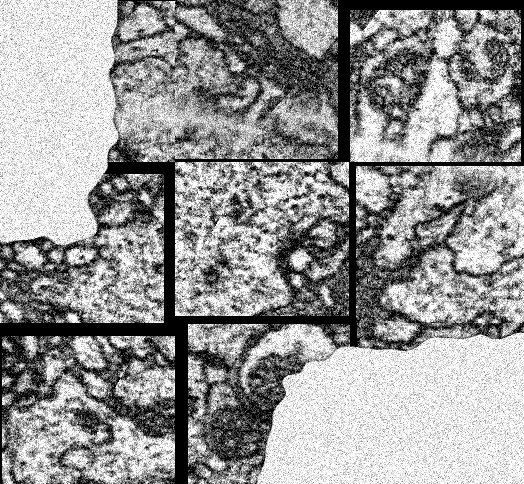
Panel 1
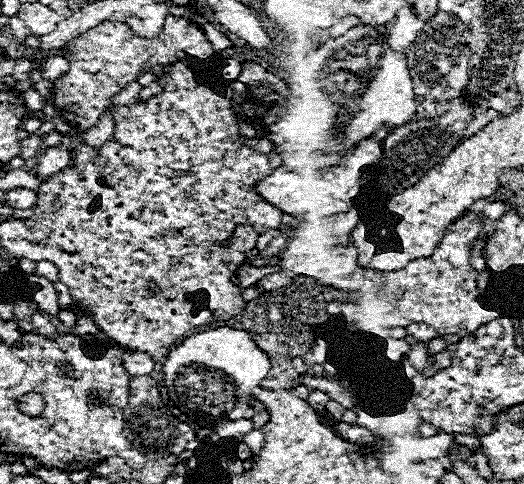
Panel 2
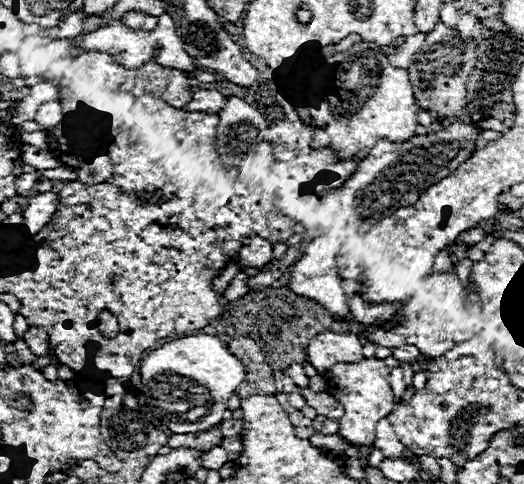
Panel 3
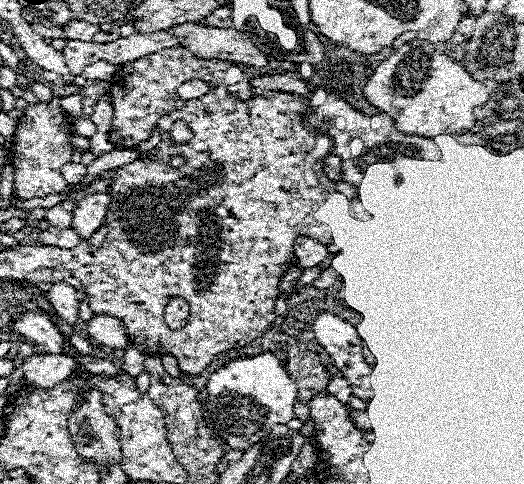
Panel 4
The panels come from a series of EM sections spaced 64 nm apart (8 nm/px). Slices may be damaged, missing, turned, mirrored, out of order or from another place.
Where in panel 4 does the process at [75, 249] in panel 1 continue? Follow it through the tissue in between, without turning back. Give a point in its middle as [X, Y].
[67, 239]

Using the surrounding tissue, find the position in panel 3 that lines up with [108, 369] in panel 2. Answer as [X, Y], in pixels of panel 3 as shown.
[67, 404]

